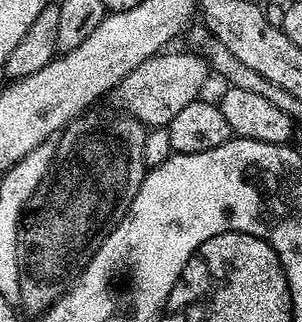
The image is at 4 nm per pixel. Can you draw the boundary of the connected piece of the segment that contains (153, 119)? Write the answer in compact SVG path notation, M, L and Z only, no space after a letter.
M161 52L154 55L153 58L142 60L142 64L138 64L138 68L134 68L134 72L130 72L130 76L122 79L114 91L117 102L115 105L131 118L137 118L146 128L168 127L170 120L174 120L174 116L178 116L178 112L182 112L182 108L186 108L186 104L197 101L203 95L200 93L203 92L208 78L210 79L210 67L200 55L191 52L168 53L172 52Z

